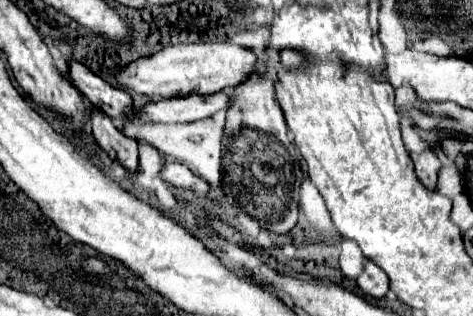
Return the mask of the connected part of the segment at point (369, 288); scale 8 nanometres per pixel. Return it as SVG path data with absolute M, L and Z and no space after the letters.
M369 261L363 269L363 273L357 277L357 285L361 287L361 291L365 295L381 299L381 297L385 297L385 293L389 289L389 279L385 277L385 273L375 263Z

